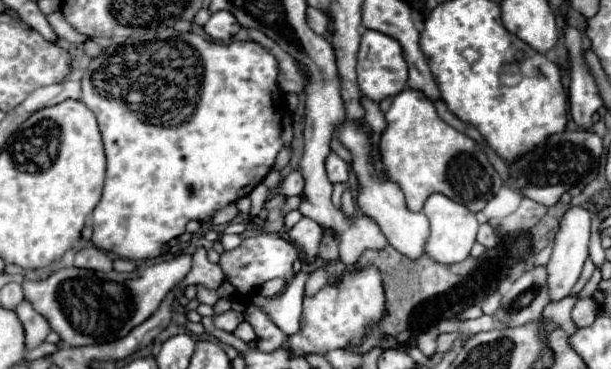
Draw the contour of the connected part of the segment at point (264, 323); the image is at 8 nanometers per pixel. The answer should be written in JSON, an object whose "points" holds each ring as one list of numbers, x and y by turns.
{"points":[[249,304,247,310,243,312,243,316,255,328,261,352,273,352,277,348,287,348,289,336,285,332,281,332,259,306]]}

